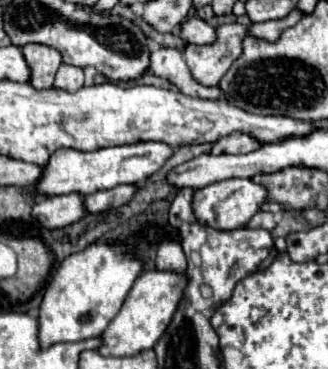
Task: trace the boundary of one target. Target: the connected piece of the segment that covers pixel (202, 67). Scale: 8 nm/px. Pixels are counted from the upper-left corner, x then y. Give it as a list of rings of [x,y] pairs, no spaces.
[[[230,23],[218,27],[218,39],[214,45],[184,45],[186,65],[192,75],[204,85],[218,85],[230,65],[240,57],[242,41],[248,37],[250,25]]]

